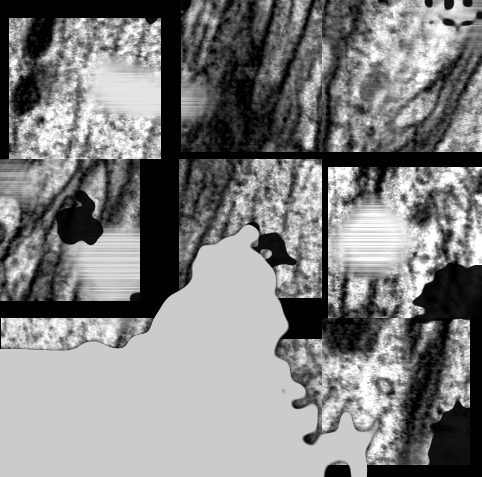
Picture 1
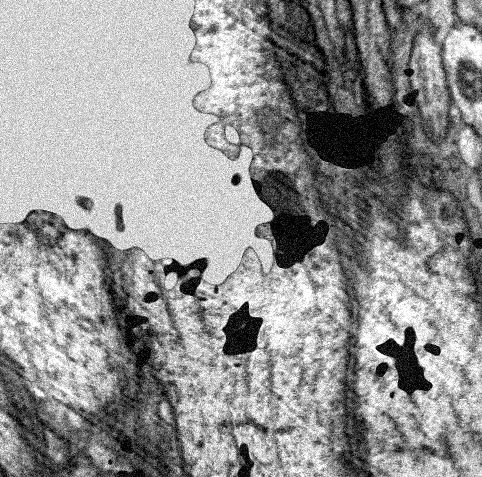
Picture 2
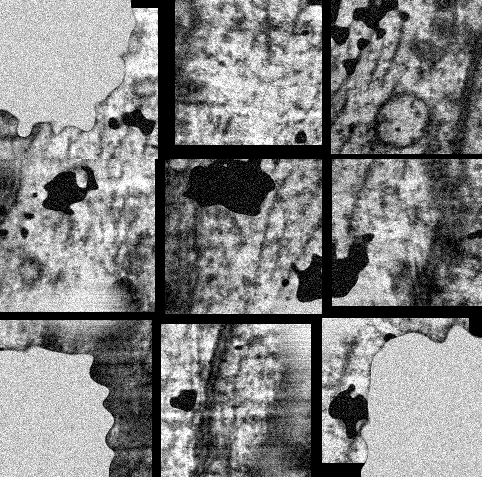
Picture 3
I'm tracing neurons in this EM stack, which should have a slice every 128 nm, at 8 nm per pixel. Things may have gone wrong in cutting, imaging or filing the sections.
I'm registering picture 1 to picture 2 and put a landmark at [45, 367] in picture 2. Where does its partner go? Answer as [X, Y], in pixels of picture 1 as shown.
[440, 55]

